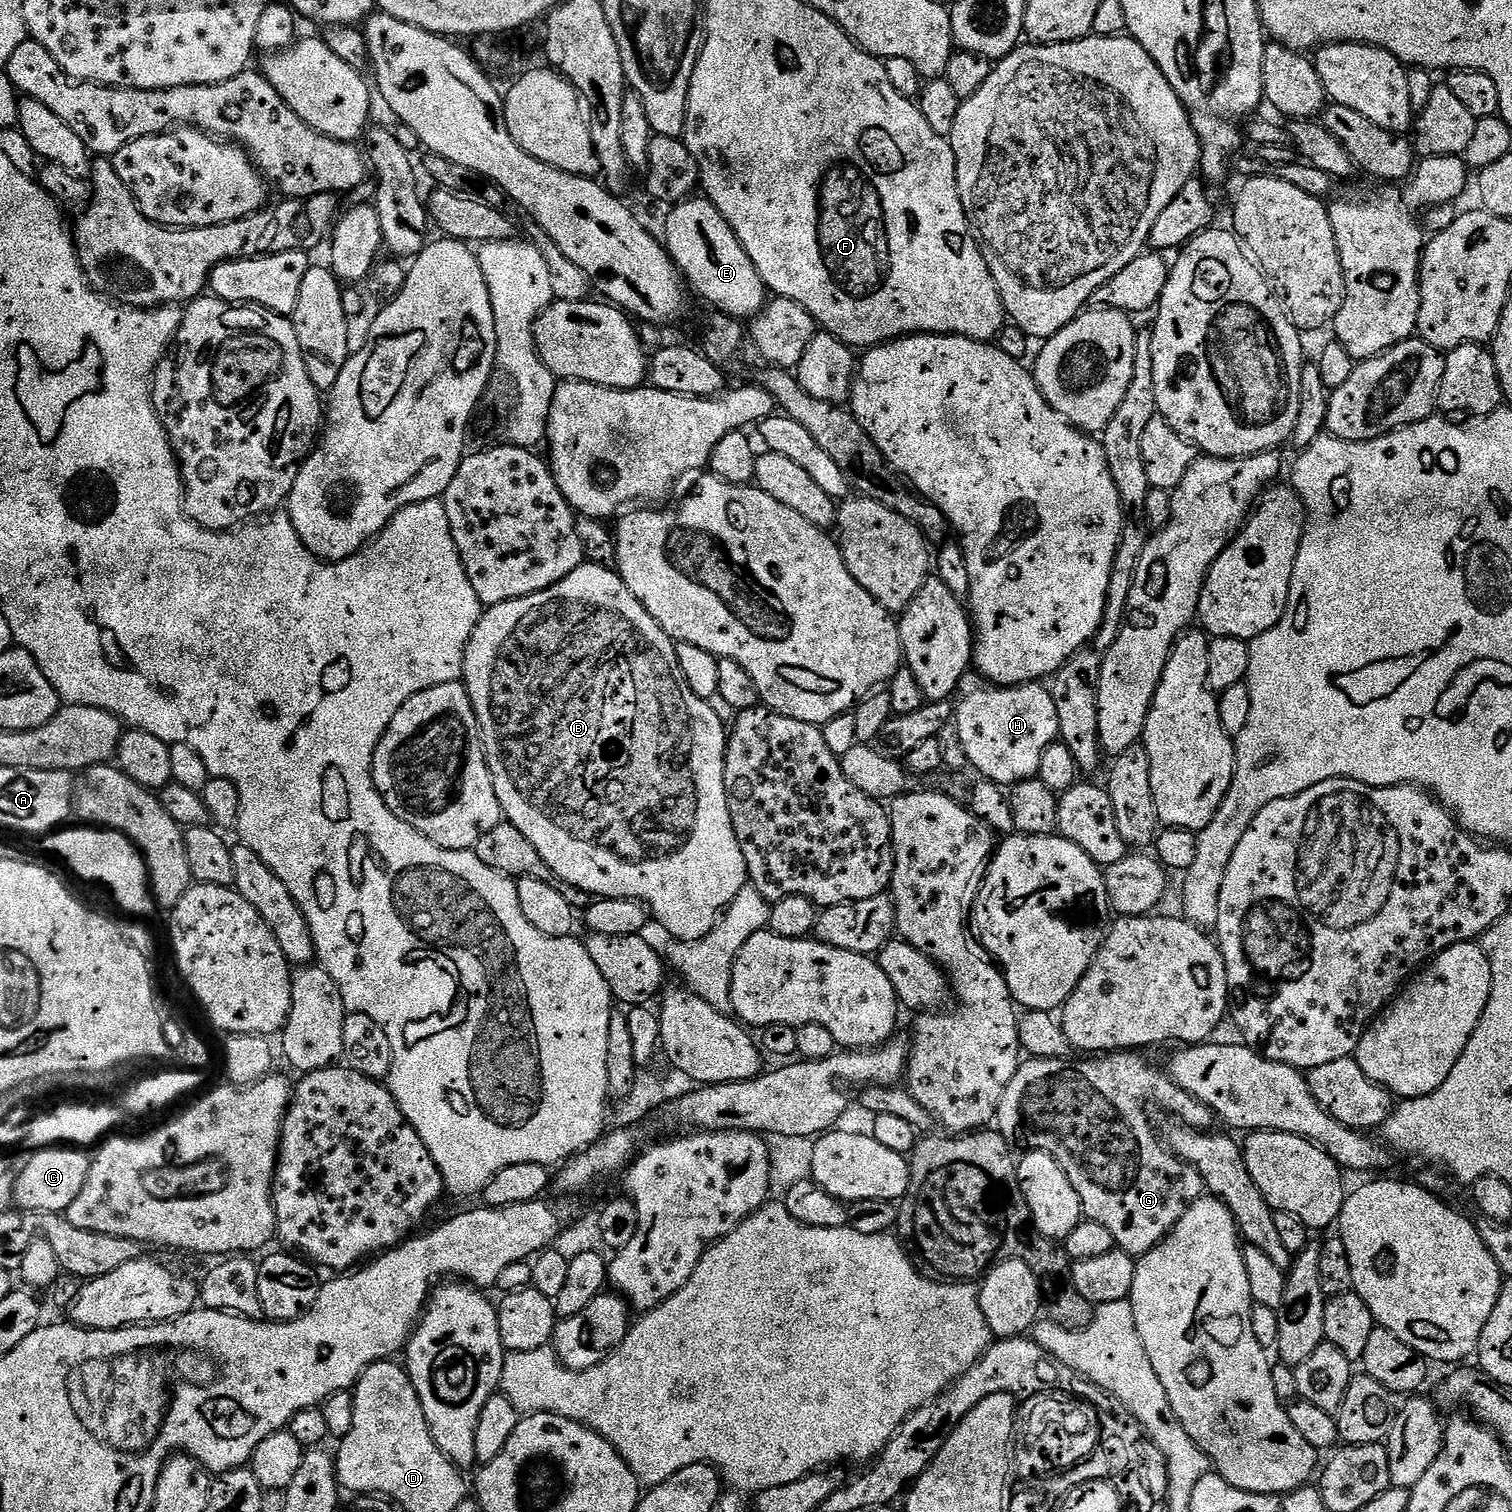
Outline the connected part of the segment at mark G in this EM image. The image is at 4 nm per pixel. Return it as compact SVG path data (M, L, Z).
M1121 1050L1101 1055L1099 1058L1076 1058L1080 1060L1072 1060L1073 1058L1058 1060L1025 1059L1021 1063L1020 1069L1014 1074L1014 1078L1010 1078L1010 1086L1006 1086L1006 1094L1002 1094L1002 1102L998 1102L994 1121L995 1131L1006 1137L1013 1145L1025 1144L1023 1146L1025 1149L1045 1152L1053 1156L1058 1162L1058 1166L1062 1166L1062 1170L1066 1170L1066 1178L1070 1178L1070 1186L1074 1186L1074 1190L1078 1190L1078 1198L1084 1207L1084 1216L1106 1226L1106 1230L1110 1230L1110 1234L1114 1234L1116 1247L1121 1248L1123 1252L1129 1252L1133 1258L1142 1257L1154 1246L1161 1244L1165 1236L1168 1235L1168 1231L1178 1222L1178 1218L1182 1218L1182 1214L1186 1214L1188 1207L1206 1192L1204 1179L1198 1174L1198 1170L1173 1152L1168 1151L1165 1141L1161 1137L1160 1140L1156 1137L1156 1132L1152 1129L1151 1122L1148 1121L1148 1112L1144 1109L1144 1104L1157 1104L1158 1107L1165 1108L1168 1112L1180 1112L1179 1119L1189 1128L1208 1130L1213 1127L1212 1120L1214 1121L1214 1114L1198 1097L1191 1096L1186 1090L1182 1090L1172 1081L1172 1077L1163 1067L1155 1068L1144 1056L1147 1055L1136 1050Z

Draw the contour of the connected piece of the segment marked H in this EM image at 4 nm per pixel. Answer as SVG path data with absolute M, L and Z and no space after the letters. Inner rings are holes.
M1039 683L996 686L988 691L992 692L972 692L954 708L954 727L969 765L973 769L976 767L985 781L999 786L1031 780L1039 773L1042 754L1051 744L1057 743L1060 735L1058 710L1054 706L1052 693Z

